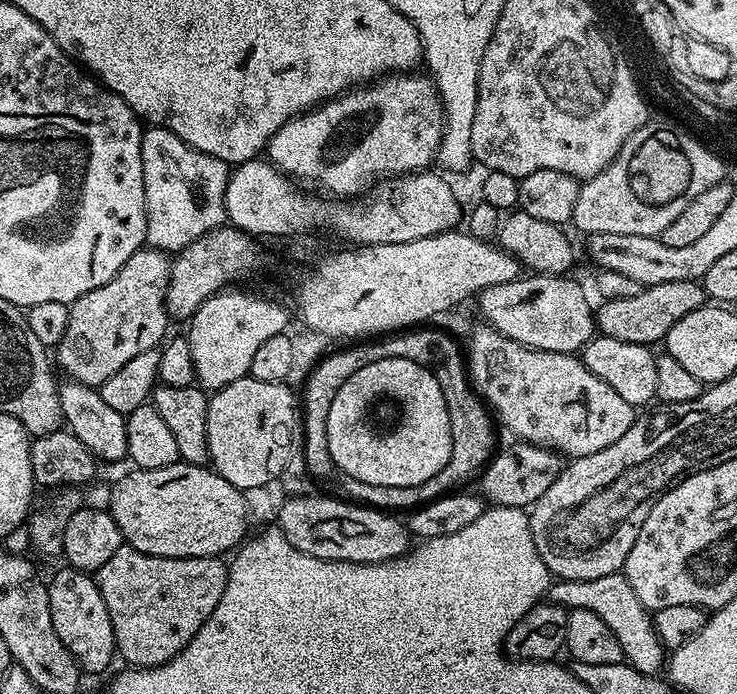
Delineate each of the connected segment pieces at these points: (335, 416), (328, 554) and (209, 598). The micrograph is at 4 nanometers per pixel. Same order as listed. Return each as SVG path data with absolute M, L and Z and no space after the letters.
M382 358L378 362L370 362L370 366L362 366L362 370L356 371L355 374L350 374L350 378L346 383L338 389L338 395L334 397L334 402L330 402L330 418L326 418L326 442L330 446L330 458L332 459L333 465L337 469L340 468L344 471L343 475L350 479L357 479L359 482L370 483L371 486L418 486L419 483L429 481L430 478L434 477L442 470L442 466L446 466L450 462L452 457L452 431L450 430L450 414L446 410L446 398L442 394L442 386L438 382L438 378L434 378L434 374L428 368L418 366L418 362L410 362L406 358Z
M316 494L287 497L284 500L285 504L281 503L278 508L278 527L290 542L290 546L302 550L302 554L310 554L319 560L341 560L355 564L386 562L409 551L410 533L403 519L395 520L397 517L387 511L341 499L335 500L332 496L316 496Z
M127 546L120 548L106 561L94 579L110 610L110 622L114 626L116 651L125 665L133 668L153 668L170 662L202 630L206 618L214 614L218 602L222 602L222 590L226 590L228 564L220 556L191 556L190 558L162 558L142 554Z

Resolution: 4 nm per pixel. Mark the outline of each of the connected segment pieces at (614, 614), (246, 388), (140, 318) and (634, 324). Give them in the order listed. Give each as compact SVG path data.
M623 571L589 580L557 579L549 583L546 600L549 604L557 604L569 610L581 608L598 614L598 618L610 626L614 638L618 638L618 646L622 646L625 661L640 672L656 674L665 667L666 649L654 630L649 609L645 608L638 594L634 594L634 586L630 586Z
M249 374L209 395L206 410L208 459L214 471L235 488L245 490L279 481L290 457L290 445L298 439L302 428L298 396L288 386L284 382L262 382Z
M145 246L124 263L110 282L75 300L68 309L64 336L54 348L54 360L58 368L60 363L65 372L63 375L79 384L99 386L106 382L106 378L118 374L130 358L146 354L151 348L159 349L169 335L166 301L171 273L169 253Z
M695 280L682 282L662 282L641 287L634 298L614 298L604 300L595 309L596 331L599 335L618 338L618 342L634 342L656 346L667 337L668 331L688 312L705 307L706 293L703 283Z

